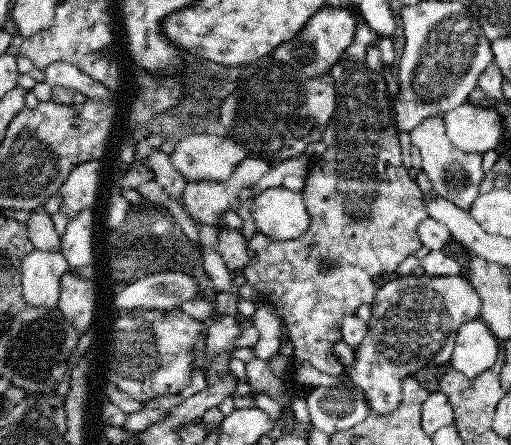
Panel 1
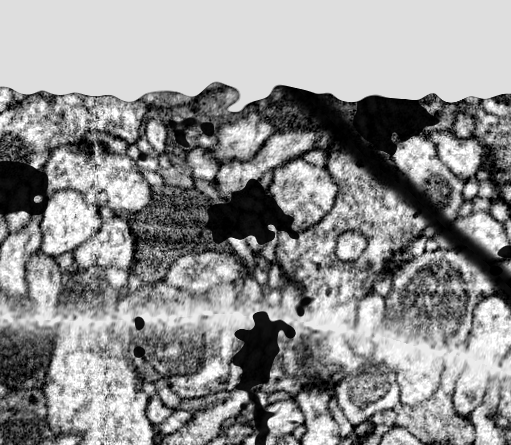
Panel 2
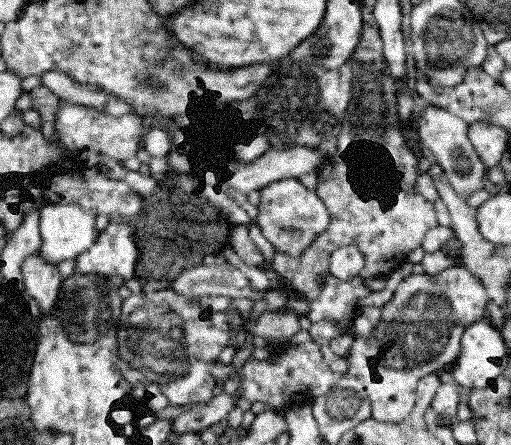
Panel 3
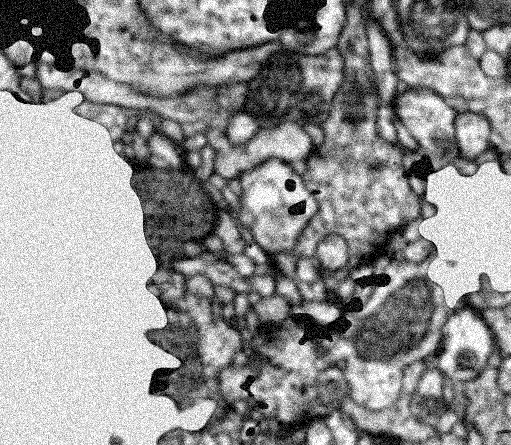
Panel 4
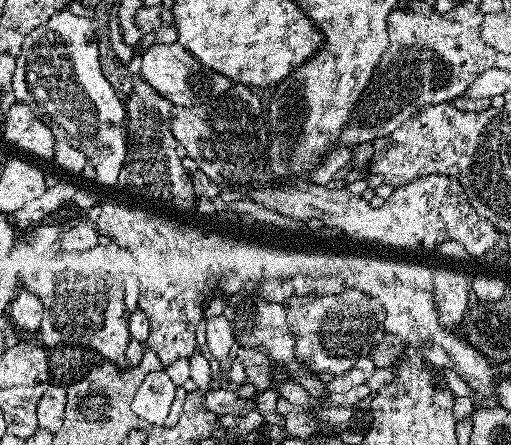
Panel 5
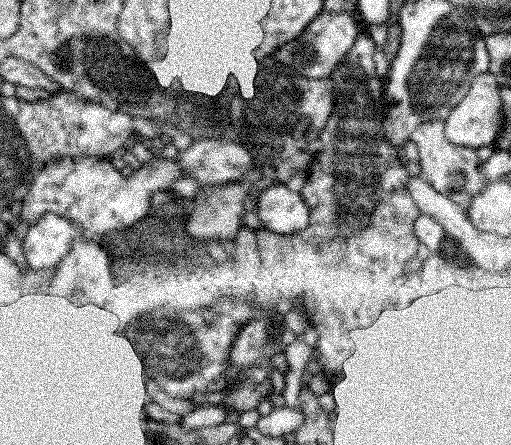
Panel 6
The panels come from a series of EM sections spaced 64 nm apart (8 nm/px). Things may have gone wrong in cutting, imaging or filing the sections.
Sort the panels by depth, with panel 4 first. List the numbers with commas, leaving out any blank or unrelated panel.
4, 3, 2, 1, 6, 5

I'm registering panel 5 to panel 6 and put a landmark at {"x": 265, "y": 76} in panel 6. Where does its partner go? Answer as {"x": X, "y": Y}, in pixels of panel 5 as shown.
{"x": 237, "y": 103}

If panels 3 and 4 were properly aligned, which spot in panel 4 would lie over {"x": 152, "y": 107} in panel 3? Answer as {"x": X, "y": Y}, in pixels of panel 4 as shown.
{"x": 137, "y": 95}

